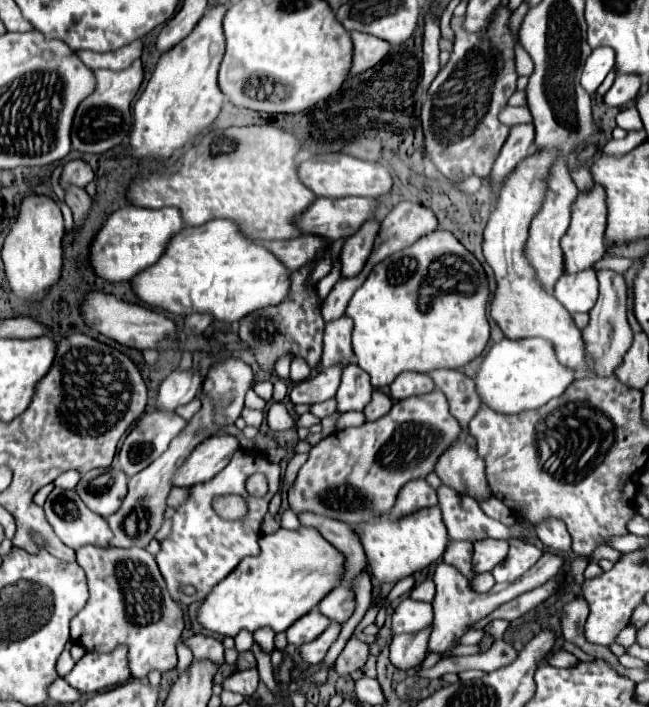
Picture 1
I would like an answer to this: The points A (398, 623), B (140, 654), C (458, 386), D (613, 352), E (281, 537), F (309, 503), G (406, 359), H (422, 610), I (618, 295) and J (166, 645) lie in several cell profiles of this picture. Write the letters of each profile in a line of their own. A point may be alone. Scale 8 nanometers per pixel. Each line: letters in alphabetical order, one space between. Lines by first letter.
A H
B J
C
D I
E
F
G

